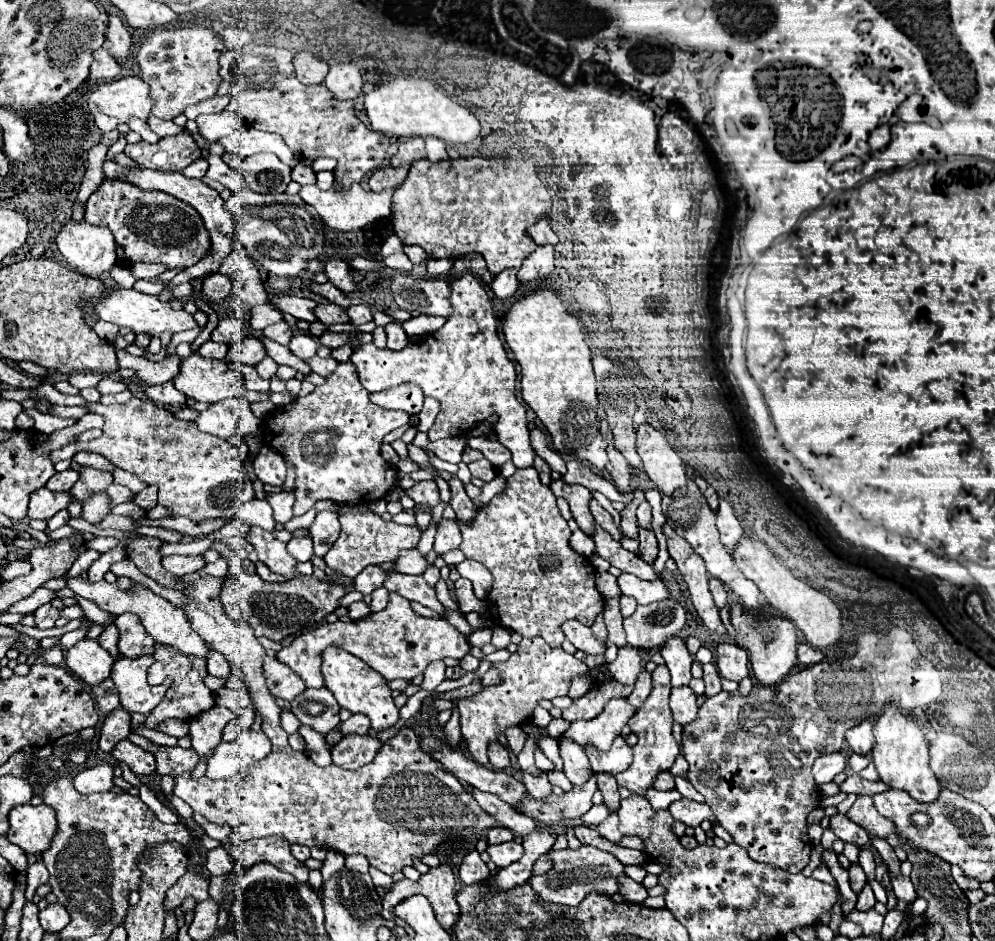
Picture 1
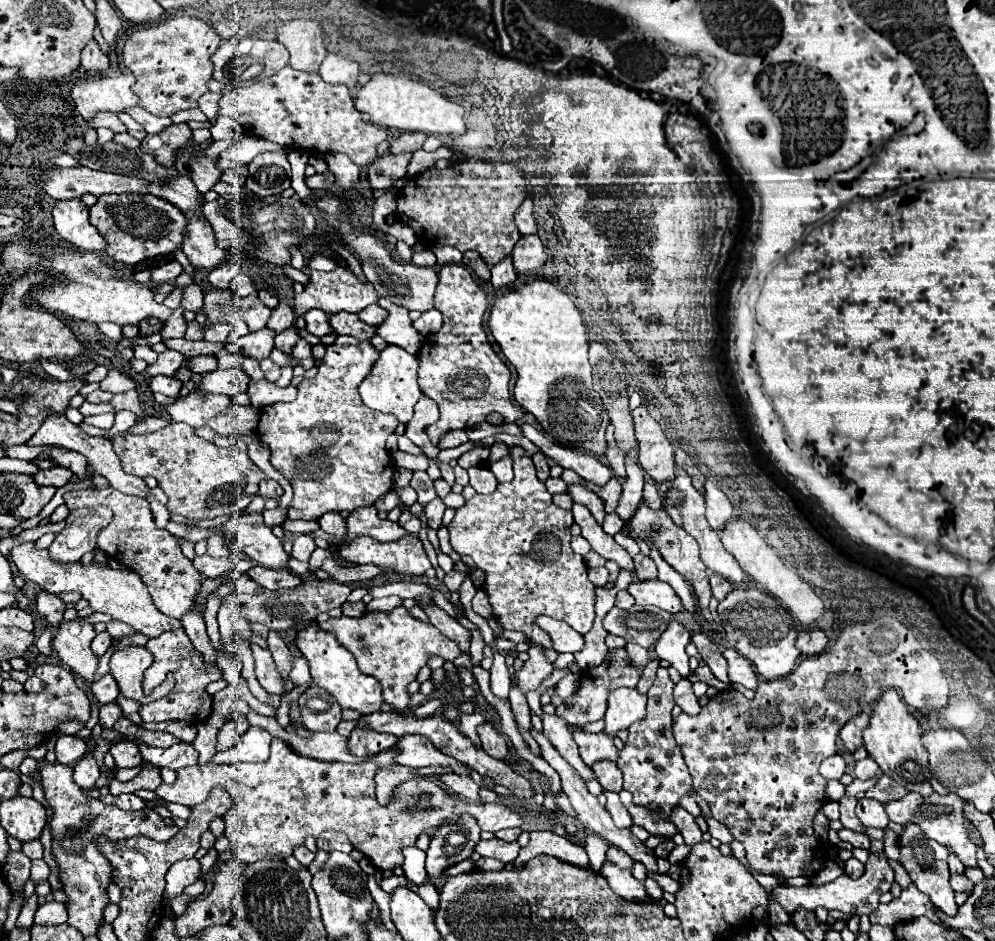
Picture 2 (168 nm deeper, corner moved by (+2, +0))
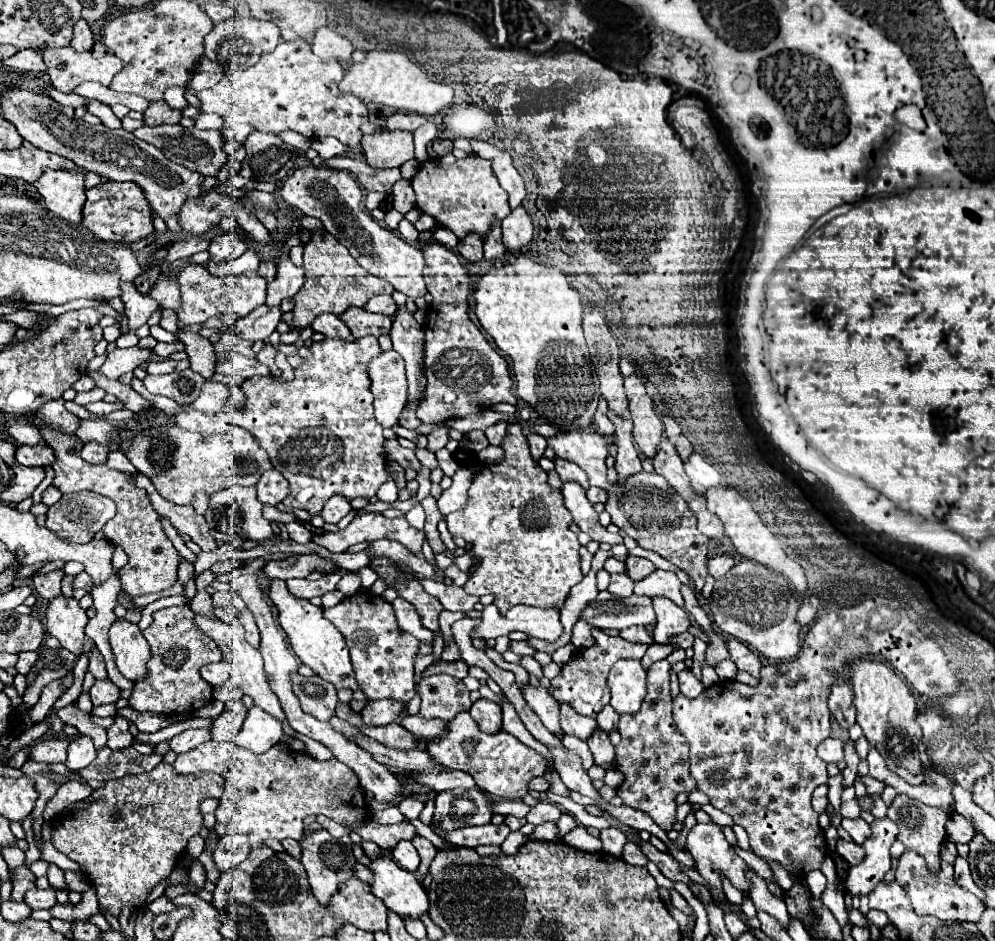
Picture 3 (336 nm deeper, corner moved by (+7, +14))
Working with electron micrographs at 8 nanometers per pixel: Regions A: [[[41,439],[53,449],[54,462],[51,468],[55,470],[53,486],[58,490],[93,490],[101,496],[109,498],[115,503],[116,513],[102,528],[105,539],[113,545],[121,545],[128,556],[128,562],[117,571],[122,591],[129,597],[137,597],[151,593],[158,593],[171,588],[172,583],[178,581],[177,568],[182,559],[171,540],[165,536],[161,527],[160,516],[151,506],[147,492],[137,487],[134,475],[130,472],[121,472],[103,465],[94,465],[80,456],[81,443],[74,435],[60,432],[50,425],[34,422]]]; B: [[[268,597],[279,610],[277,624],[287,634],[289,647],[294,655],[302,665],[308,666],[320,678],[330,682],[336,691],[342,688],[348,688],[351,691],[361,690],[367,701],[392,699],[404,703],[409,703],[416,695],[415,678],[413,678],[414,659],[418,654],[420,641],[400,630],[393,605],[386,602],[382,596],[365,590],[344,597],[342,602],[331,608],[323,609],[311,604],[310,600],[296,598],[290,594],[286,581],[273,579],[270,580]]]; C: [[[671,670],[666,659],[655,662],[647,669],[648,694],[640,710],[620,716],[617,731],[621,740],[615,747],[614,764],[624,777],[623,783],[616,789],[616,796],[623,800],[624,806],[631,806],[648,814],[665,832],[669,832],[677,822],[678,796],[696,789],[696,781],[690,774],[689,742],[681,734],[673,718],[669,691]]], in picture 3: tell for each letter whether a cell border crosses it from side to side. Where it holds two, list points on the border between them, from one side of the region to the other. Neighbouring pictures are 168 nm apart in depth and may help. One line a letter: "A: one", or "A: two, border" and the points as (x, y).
A: one
B: two, border (324, 609), (323, 615), (340, 633), (348, 649), (350, 664), (358, 689)
C: one

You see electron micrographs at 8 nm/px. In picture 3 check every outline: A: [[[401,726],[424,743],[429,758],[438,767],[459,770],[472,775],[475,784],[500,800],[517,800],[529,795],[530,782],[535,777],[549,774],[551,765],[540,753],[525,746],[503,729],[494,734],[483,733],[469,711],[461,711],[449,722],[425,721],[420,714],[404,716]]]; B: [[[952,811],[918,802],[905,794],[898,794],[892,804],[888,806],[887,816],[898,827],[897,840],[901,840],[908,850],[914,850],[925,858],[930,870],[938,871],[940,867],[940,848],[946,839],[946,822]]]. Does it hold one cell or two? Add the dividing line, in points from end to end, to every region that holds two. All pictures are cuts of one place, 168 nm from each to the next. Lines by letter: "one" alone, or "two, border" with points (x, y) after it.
A: two, border (446, 722), (446, 727), (439, 736), (431, 737), (424, 743)
B: one

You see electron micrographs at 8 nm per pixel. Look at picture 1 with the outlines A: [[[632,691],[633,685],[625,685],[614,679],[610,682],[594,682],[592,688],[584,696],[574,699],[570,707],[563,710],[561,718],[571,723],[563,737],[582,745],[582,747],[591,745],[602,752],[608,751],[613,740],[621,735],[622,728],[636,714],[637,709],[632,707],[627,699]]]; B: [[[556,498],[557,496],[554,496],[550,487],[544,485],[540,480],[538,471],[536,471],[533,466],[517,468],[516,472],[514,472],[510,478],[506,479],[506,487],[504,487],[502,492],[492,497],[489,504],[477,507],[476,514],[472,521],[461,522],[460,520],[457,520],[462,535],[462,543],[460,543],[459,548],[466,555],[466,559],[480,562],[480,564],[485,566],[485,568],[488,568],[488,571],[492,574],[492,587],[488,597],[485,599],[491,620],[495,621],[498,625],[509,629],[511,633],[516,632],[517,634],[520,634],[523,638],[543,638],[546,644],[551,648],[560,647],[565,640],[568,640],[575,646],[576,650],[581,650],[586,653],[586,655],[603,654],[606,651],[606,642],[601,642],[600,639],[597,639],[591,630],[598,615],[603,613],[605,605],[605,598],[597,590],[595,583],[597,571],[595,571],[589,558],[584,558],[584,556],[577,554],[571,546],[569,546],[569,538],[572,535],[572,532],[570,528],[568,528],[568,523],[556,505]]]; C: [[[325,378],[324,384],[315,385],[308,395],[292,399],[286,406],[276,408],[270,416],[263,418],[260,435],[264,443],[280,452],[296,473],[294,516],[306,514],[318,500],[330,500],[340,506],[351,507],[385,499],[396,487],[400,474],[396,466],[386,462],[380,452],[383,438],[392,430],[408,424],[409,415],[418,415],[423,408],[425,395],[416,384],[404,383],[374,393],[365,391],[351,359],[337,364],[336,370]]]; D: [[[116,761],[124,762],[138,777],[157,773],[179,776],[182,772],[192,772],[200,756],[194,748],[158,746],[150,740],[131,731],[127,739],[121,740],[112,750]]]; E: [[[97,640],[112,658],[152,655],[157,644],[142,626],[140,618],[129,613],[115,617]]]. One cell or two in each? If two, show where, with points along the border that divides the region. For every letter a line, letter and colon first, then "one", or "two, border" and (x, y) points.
A: two, border (626, 698), (613, 697), (591, 719), (575, 719), (570, 722)
B: two, border (590, 627), (576, 619), (566, 619), (559, 626), (565, 639)
C: two, border (369, 393), (367, 397), (377, 406), (389, 410), (402, 410), (409, 414)
D: two, border (126, 739), (142, 747), (153, 758), (155, 772)
E: two, border (113, 622), (118, 633), (116, 646), (120, 655)

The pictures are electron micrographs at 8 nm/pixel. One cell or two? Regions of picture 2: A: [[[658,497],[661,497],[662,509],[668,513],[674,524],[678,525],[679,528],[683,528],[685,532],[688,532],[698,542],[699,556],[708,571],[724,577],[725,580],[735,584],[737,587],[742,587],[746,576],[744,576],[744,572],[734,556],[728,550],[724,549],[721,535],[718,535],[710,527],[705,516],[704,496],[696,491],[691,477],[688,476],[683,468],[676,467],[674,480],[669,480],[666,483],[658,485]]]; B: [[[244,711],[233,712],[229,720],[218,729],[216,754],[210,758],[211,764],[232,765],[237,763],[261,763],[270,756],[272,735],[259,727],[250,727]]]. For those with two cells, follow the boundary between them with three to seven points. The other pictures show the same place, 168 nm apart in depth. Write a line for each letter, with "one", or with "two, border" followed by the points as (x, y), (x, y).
A: one
B: two, border (251, 727), (236, 743), (226, 749), (217, 751)

